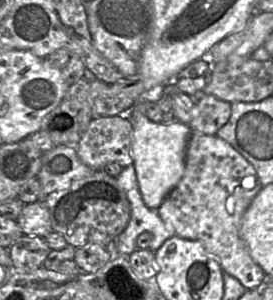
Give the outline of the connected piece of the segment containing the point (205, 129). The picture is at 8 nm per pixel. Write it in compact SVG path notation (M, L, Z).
M213 95L198 97L189 124L192 133L215 136L231 115L231 104Z

